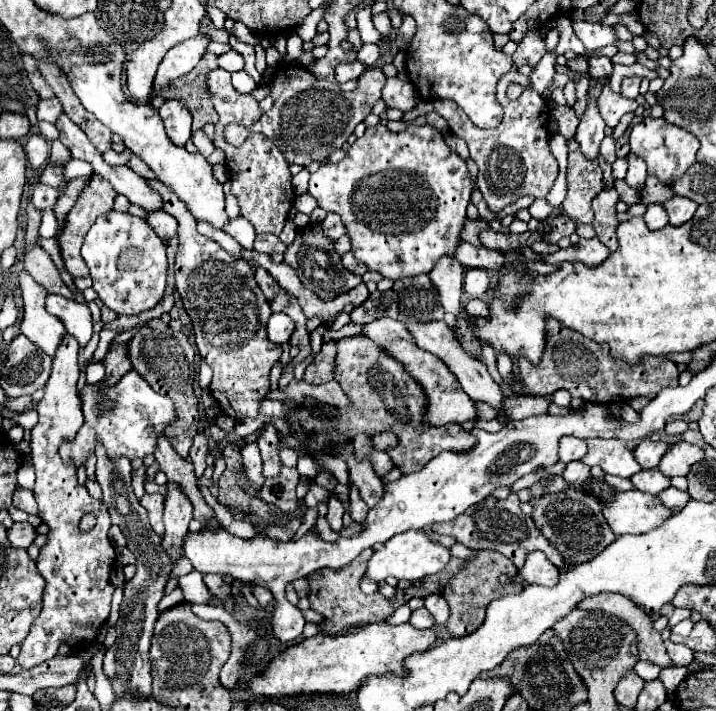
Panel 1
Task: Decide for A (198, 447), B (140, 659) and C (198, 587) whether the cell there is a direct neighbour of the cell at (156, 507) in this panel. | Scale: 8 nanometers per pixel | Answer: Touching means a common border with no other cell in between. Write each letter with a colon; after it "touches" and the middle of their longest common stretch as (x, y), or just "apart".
A: apart
B: touches (148, 519)
C: apart

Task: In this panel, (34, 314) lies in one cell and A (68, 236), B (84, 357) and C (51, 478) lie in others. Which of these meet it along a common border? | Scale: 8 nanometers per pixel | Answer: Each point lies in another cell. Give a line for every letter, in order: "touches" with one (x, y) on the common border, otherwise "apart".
A: apart
B: apart
C: touches (59, 345)

